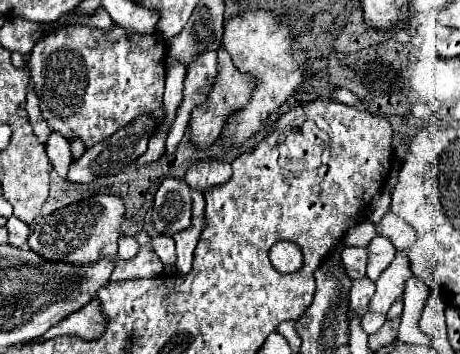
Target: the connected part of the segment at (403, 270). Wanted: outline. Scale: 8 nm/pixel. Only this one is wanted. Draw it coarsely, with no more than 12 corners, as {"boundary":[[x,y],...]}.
{"boundary":[[397,251],[381,273],[369,311],[387,313],[411,277],[409,257]]}

